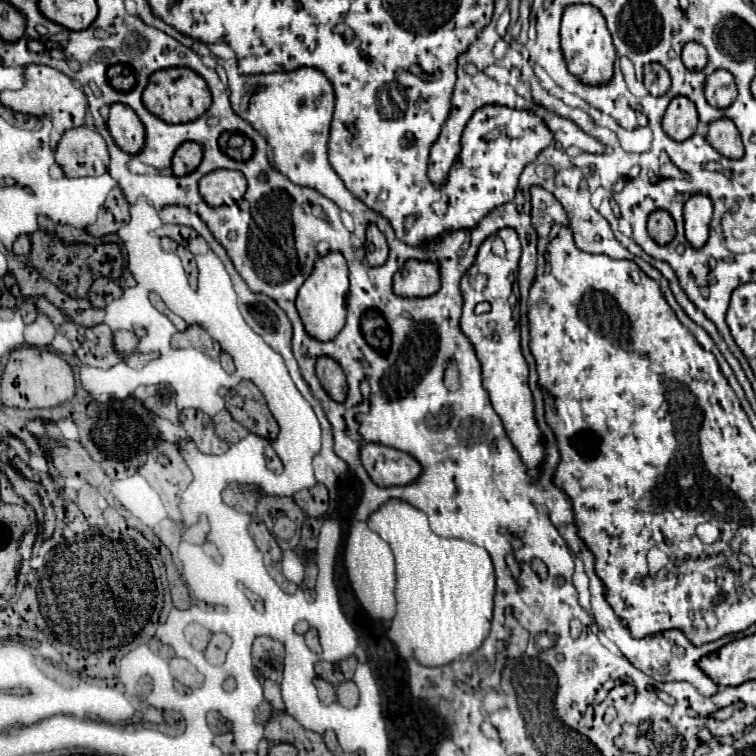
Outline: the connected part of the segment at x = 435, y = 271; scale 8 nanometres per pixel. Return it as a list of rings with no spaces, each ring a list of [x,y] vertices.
[[[408,260],[394,274],[394,292],[406,298],[430,296],[440,290],[440,266],[432,260]]]

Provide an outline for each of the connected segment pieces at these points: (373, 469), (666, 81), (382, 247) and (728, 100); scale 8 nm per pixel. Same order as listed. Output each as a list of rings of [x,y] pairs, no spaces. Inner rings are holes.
[[[362,444],[360,460],[378,486],[410,484],[420,474],[420,464],[406,452],[382,444]]]
[[[650,62],[644,66],[644,86],[652,96],[662,96],[668,92],[670,88],[670,74],[668,70],[658,64],[658,62]]]
[[[368,224],[366,228],[366,260],[370,266],[380,266],[388,258],[388,244],[384,234],[376,224]]]
[[[716,70],[712,72],[708,78],[706,78],[706,86],[704,86],[704,92],[706,92],[706,100],[712,104],[712,106],[718,106],[718,108],[726,108],[734,102],[736,98],[736,82],[734,82],[734,76],[728,72],[728,70]]]

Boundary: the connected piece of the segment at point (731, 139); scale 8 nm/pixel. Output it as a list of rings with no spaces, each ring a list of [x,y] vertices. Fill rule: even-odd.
[[[720,118],[708,124],[706,140],[714,150],[718,150],[726,158],[740,158],[744,154],[744,146],[740,140],[740,132],[730,118]]]

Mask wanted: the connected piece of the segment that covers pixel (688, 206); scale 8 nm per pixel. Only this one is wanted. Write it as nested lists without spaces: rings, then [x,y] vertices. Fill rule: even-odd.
[[[692,194],[684,204],[684,228],[692,246],[700,248],[708,240],[708,224],[712,218],[712,200],[706,194]]]

